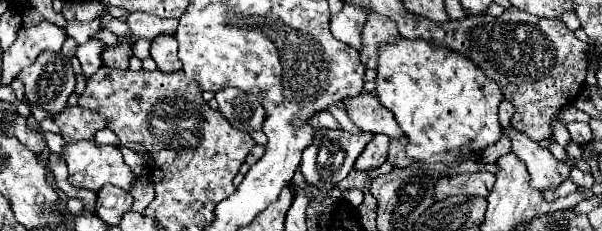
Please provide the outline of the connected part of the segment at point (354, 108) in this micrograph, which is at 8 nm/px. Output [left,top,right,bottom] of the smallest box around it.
[343,92,401,138]

